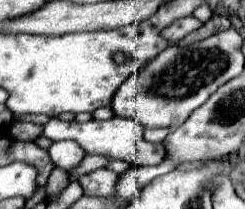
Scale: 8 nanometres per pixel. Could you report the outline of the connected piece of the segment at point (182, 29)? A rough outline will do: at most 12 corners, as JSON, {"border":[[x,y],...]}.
{"border":[[183,17],[161,35],[177,43],[203,23],[197,17]]}

